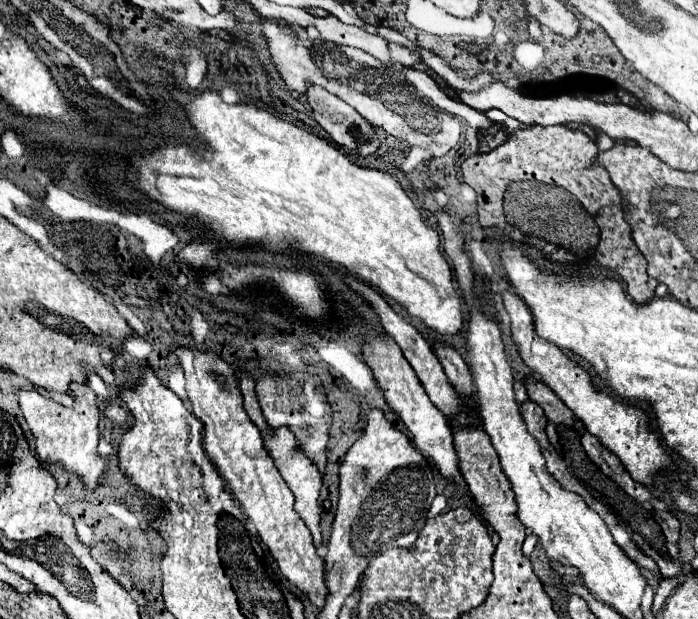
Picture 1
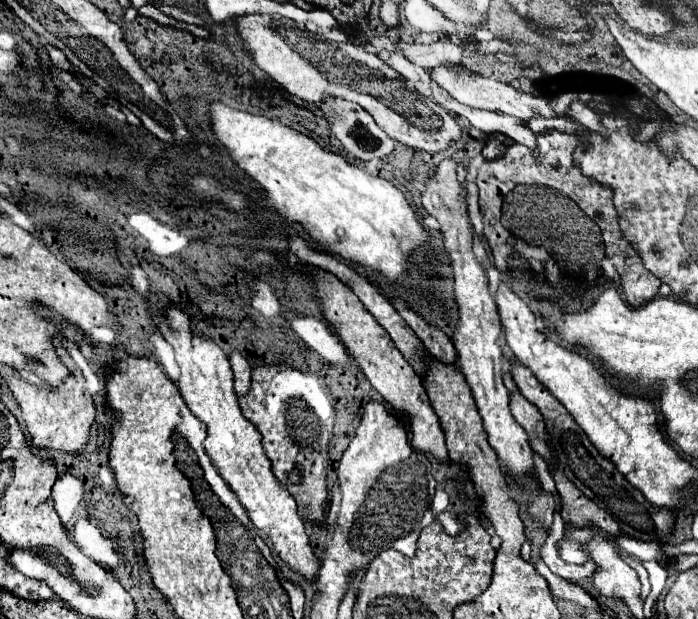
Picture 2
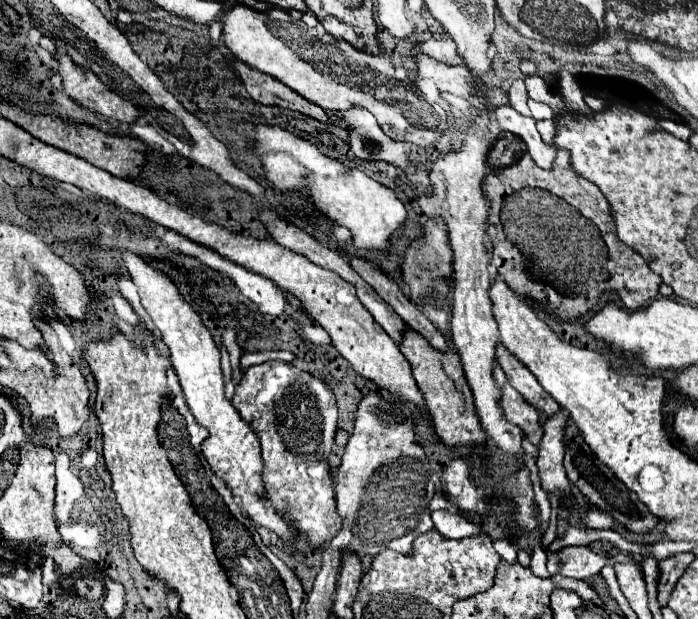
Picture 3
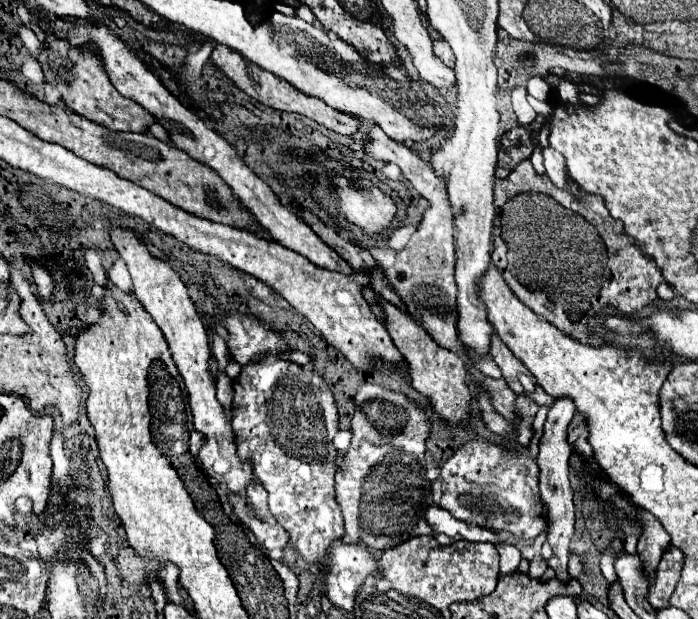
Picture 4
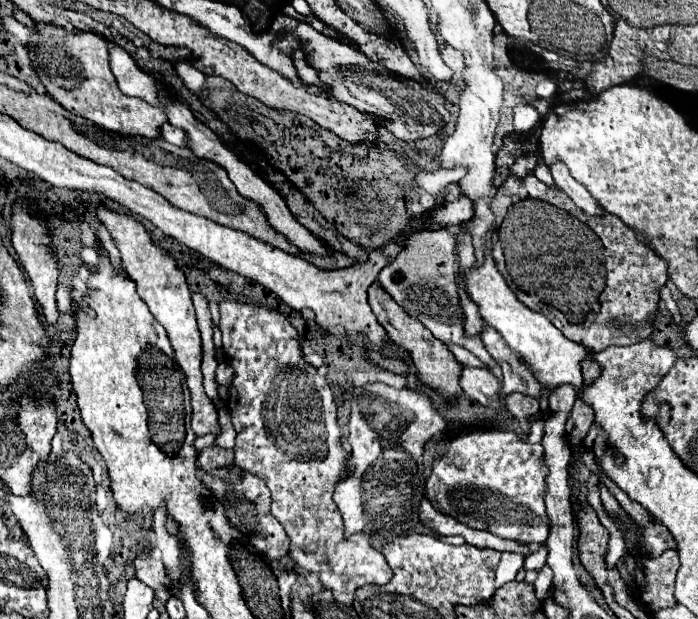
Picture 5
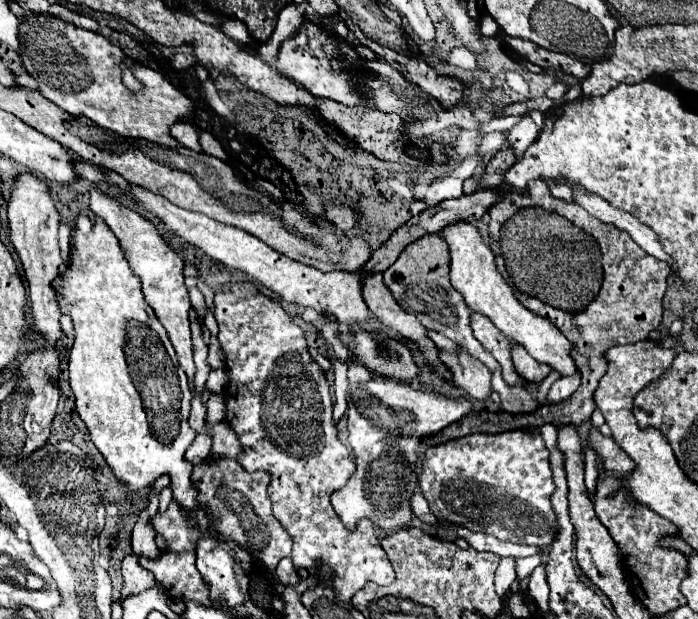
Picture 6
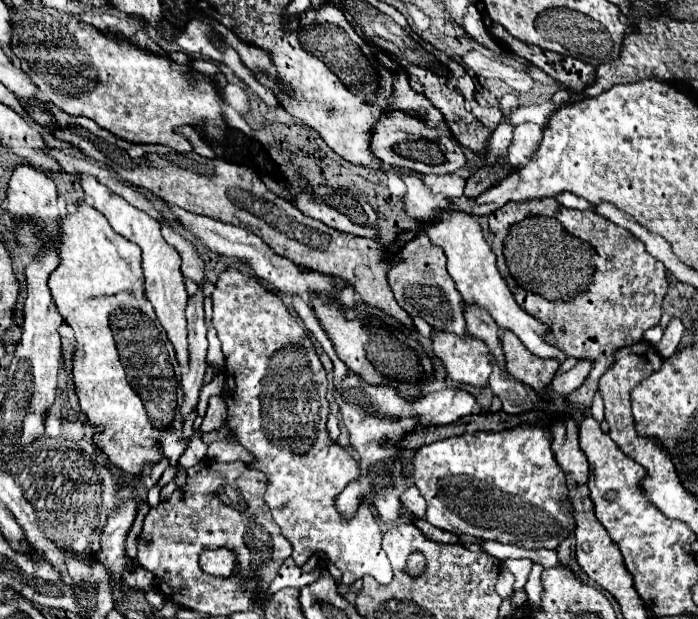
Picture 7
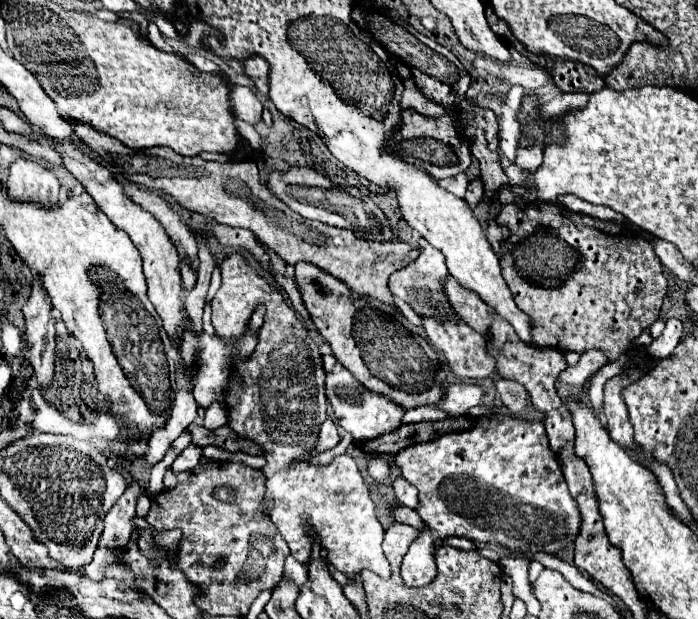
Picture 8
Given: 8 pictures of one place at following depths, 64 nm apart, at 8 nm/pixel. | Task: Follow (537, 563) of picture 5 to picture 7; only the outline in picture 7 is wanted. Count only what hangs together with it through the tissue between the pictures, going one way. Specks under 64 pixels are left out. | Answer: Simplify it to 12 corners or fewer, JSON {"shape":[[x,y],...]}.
{"shape":[[506,560],[502,566],[514,574],[514,588],[524,590],[532,562]]}

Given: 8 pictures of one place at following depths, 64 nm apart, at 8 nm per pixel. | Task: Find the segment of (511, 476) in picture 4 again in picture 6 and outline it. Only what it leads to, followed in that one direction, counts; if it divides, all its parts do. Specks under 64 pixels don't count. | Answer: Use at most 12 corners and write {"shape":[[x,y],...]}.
{"shape":[[540,434],[430,446],[418,486],[440,524],[546,548]]}

